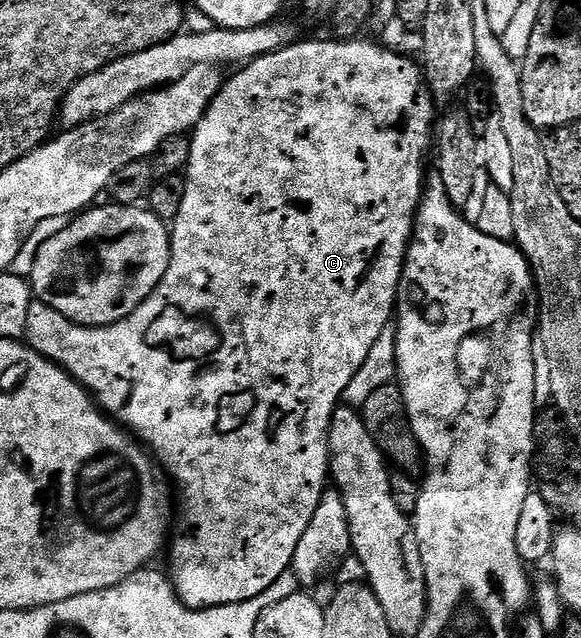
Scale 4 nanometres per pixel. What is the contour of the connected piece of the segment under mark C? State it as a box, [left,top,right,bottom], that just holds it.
[26,40,437,609]

